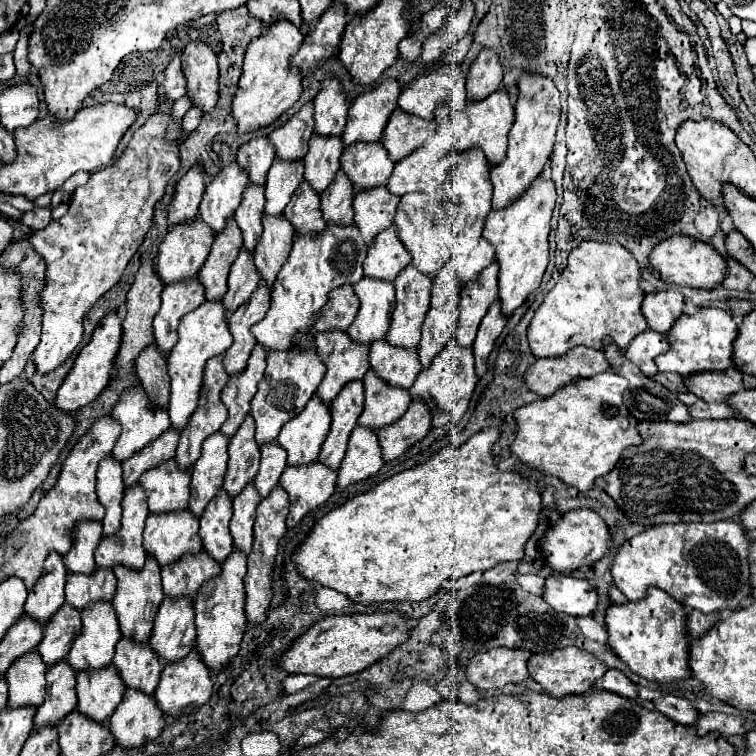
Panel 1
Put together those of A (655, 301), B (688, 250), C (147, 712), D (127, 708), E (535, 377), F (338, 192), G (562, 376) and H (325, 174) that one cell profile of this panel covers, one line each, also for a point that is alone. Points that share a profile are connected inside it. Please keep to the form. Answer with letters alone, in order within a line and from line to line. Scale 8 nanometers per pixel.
A
B
C D
E G
F
H

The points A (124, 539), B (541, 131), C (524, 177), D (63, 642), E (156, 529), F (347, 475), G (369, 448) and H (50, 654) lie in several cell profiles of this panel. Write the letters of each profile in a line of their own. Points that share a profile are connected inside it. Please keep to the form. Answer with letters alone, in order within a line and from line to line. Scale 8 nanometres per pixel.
A
B C
D H
E
F G

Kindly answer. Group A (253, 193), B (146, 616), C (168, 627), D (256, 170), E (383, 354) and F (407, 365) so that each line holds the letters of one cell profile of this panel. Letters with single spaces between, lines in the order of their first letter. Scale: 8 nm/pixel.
A
B
C
D
E F

